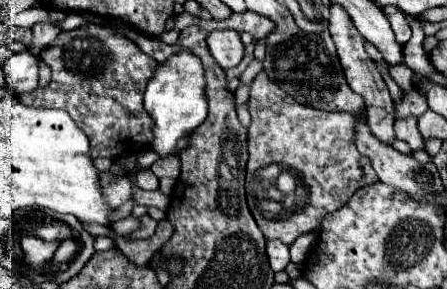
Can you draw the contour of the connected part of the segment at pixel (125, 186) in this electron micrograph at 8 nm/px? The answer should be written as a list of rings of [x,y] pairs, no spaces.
[[[111,171],[101,173],[101,189],[105,189],[105,197],[111,207],[119,207],[133,195],[133,185],[127,175],[115,175]]]

